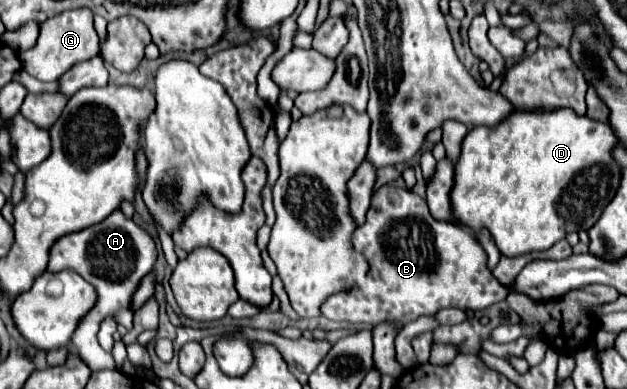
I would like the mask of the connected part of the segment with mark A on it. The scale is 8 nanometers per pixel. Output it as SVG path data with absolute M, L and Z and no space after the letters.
M121 211L111 213L105 221L99 225L93 225L89 229L63 235L59 241L53 243L49 253L49 271L61 271L61 269L73 269L77 271L85 281L89 281L99 295L97 305L93 311L79 323L71 345L75 351L85 359L91 371L101 369L115 369L115 361L111 353L101 348L97 340L99 323L107 315L117 315L117 321L127 329L133 328L133 313L127 309L133 291L137 289L139 281L153 269L157 259L157 247L155 241L145 233L141 227L137 227L131 219L127 219Z

